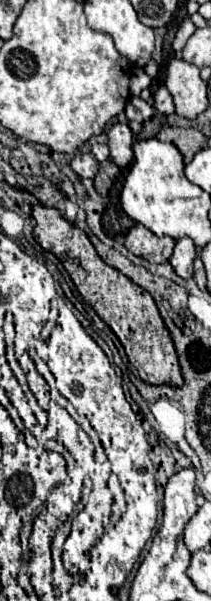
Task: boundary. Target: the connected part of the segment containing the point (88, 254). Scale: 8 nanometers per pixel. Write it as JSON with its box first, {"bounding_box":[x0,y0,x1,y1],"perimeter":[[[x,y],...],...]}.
{"bounding_box":[32,205,184,387],"perimeter":[[[34,205],[32,215],[36,221],[36,227],[34,227],[36,241],[62,261],[64,269],[68,271],[70,279],[74,281],[84,301],[90,303],[92,309],[102,317],[102,321],[116,333],[116,337],[126,349],[130,365],[134,367],[134,375],[150,385],[182,387],[184,379],[180,373],[178,353],[174,349],[172,337],[158,313],[158,307],[152,295],[144,291],[142,287],[138,287],[132,279],[122,275],[118,269],[106,265],[98,257],[88,235],[82,229],[70,225],[58,209]]]}

